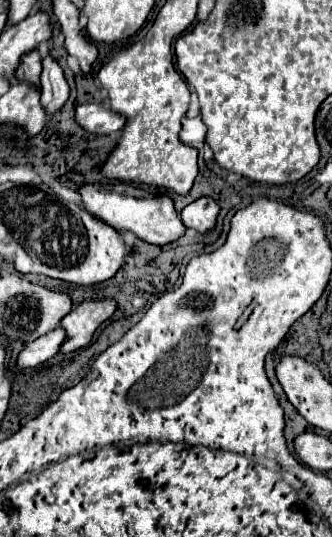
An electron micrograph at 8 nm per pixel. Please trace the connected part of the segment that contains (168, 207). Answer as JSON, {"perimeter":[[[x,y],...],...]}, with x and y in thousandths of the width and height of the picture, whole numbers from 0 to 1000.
{"perimeter":[[[280,341],[238,352],[250,367],[250,382],[268,397],[298,404],[304,412],[322,412],[346,426],[389,426],[413,441],[425,441],[443,453],[467,456],[503,456],[557,438],[557,423],[545,415],[545,404],[533,400],[521,385],[521,371],[503,363],[461,363],[449,356],[431,356],[419,348],[383,345],[383,341]]]}

